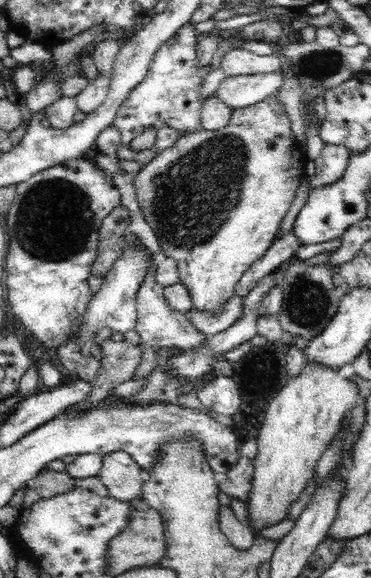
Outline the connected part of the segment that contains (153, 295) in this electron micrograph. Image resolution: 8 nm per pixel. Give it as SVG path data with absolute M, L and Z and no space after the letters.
M156 256L155 260L157 262L150 267L149 275L143 279L136 295L136 330L141 338L141 363L131 377L135 380L147 377L147 374L156 366L158 358L155 356L155 351L157 349L171 350L173 347L177 347L177 349L187 351L202 346L209 339L209 336L199 333L190 324L186 314L171 308L165 294L163 294L164 287L159 285L156 279L160 257Z

